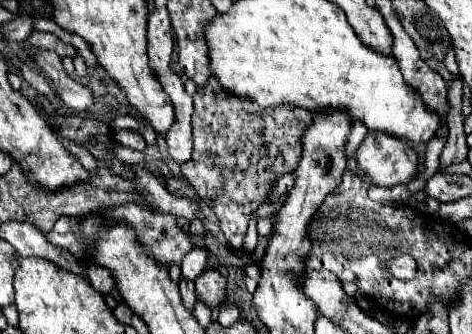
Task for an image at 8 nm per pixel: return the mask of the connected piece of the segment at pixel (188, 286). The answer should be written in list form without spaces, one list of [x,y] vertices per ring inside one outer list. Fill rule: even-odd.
[[[180,278],[178,288],[180,288],[180,294],[182,294],[182,302],[184,302],[184,306],[186,306],[186,308],[192,312],[192,310],[194,310],[194,304],[196,304],[194,282],[186,282],[186,280],[182,280],[182,278]]]

